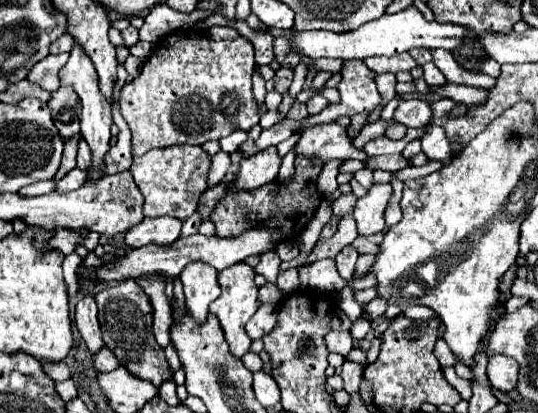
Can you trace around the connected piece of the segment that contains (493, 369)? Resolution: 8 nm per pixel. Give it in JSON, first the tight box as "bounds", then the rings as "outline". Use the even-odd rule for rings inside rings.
{"bounds":[487,354,519,392],"outline":[[[495,354],[489,358],[487,364],[487,378],[491,382],[493,388],[503,390],[503,392],[511,392],[517,386],[517,374],[519,374],[519,366],[513,358]]]}

